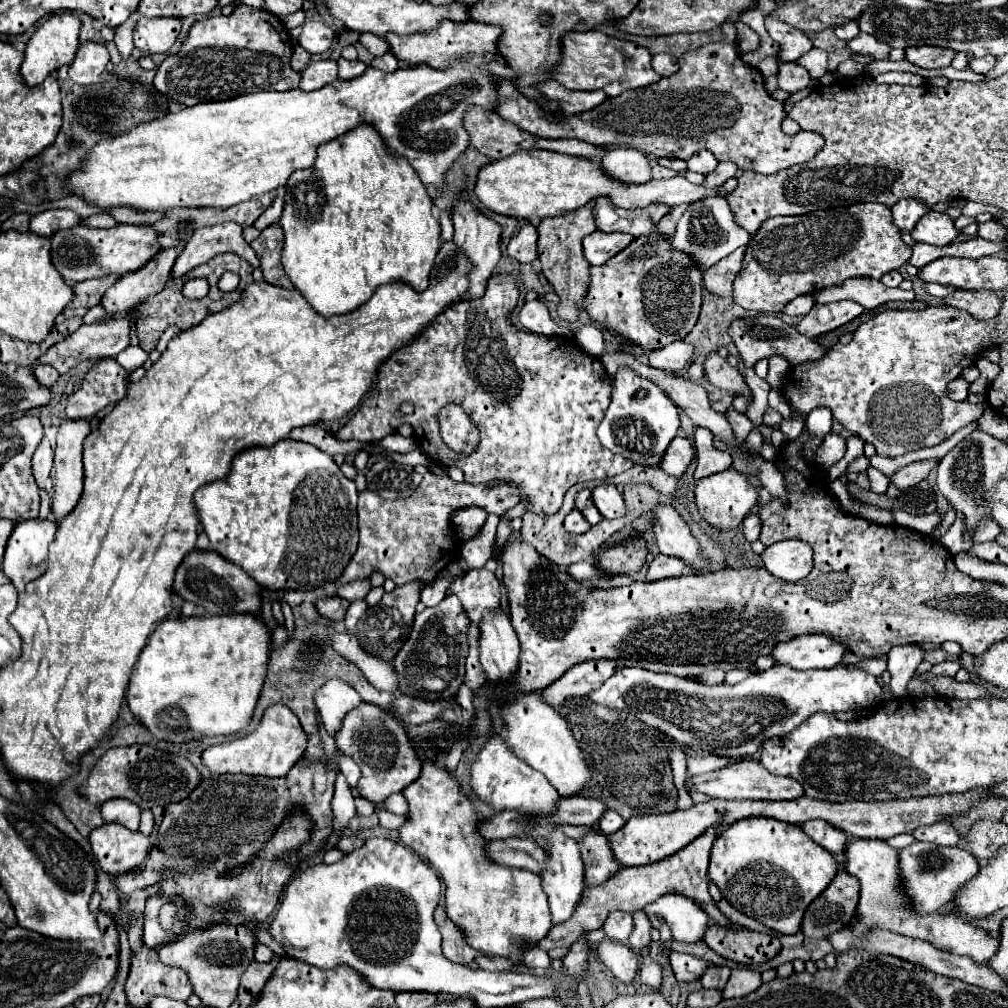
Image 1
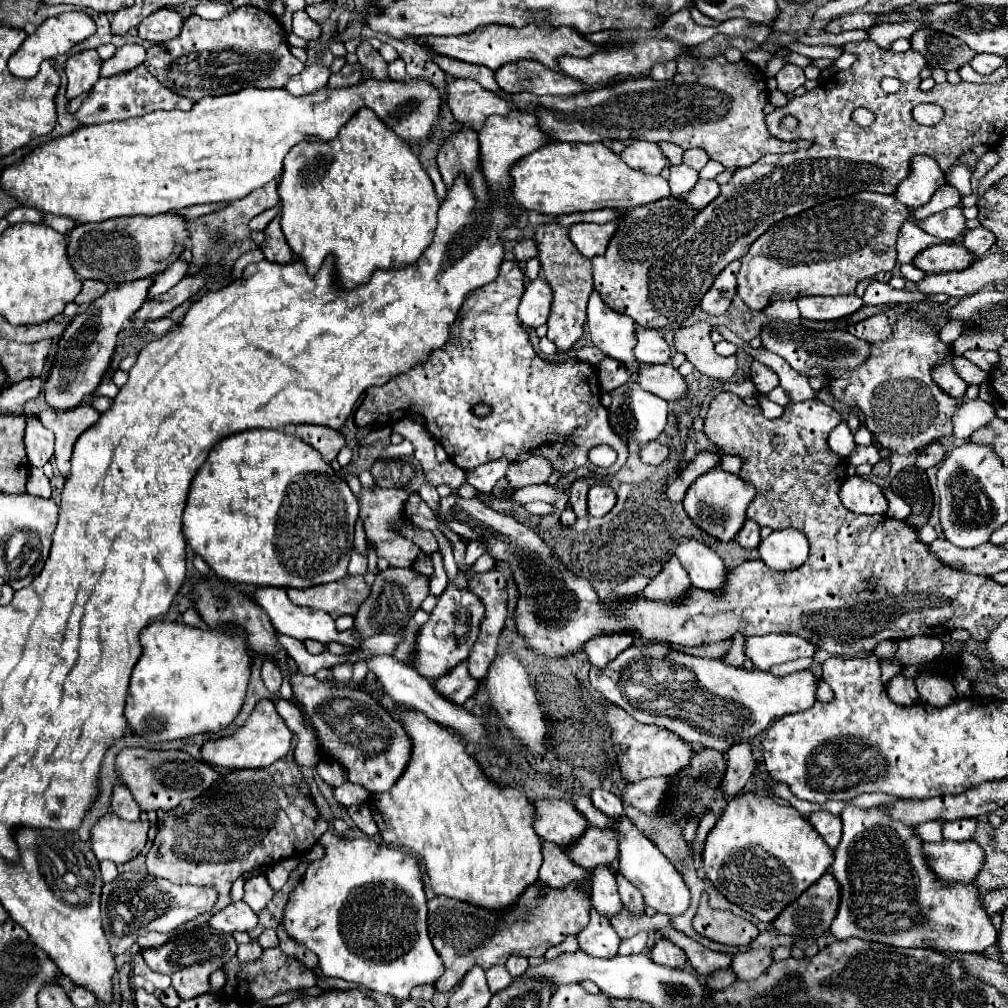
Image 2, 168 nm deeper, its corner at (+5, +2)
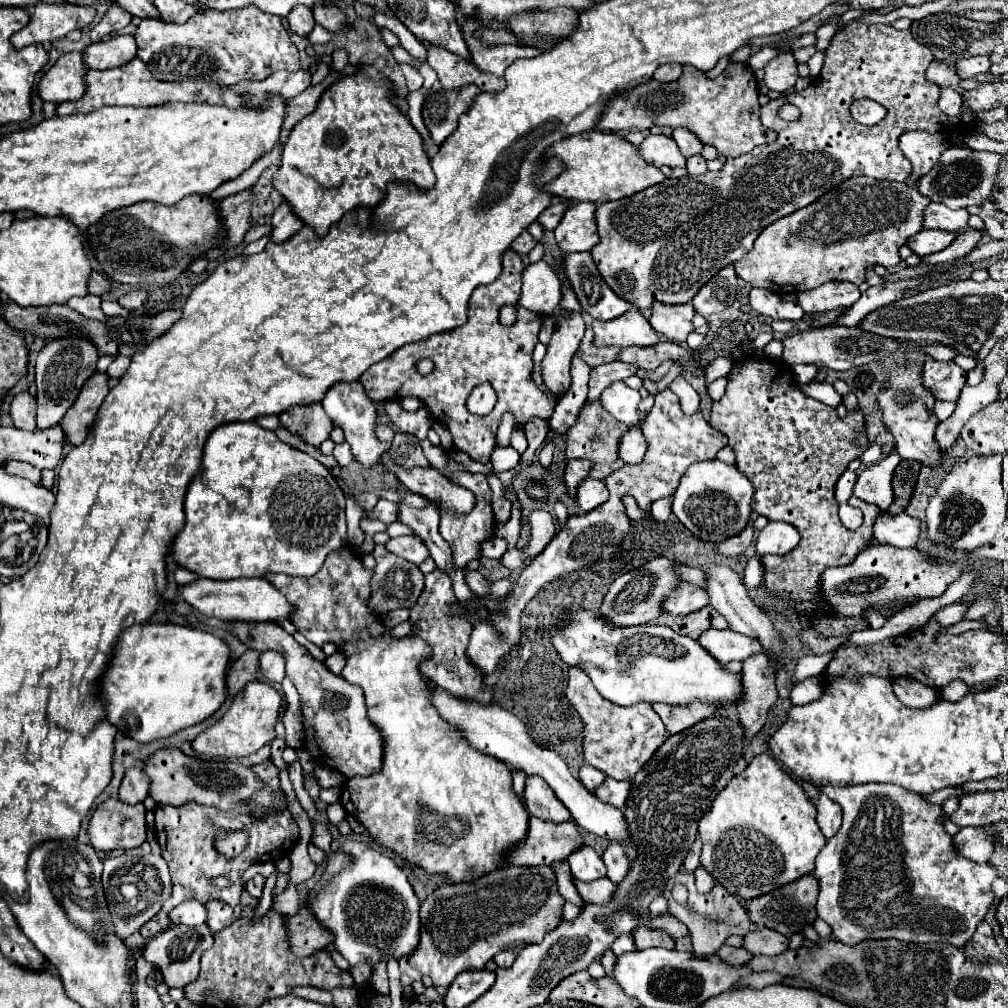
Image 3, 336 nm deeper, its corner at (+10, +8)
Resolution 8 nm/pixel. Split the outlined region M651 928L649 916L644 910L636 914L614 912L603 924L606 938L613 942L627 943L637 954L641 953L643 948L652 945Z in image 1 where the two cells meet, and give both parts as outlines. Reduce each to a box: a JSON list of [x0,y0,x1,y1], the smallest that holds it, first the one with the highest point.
[[627,910,652,954],[603,911,633,943]]

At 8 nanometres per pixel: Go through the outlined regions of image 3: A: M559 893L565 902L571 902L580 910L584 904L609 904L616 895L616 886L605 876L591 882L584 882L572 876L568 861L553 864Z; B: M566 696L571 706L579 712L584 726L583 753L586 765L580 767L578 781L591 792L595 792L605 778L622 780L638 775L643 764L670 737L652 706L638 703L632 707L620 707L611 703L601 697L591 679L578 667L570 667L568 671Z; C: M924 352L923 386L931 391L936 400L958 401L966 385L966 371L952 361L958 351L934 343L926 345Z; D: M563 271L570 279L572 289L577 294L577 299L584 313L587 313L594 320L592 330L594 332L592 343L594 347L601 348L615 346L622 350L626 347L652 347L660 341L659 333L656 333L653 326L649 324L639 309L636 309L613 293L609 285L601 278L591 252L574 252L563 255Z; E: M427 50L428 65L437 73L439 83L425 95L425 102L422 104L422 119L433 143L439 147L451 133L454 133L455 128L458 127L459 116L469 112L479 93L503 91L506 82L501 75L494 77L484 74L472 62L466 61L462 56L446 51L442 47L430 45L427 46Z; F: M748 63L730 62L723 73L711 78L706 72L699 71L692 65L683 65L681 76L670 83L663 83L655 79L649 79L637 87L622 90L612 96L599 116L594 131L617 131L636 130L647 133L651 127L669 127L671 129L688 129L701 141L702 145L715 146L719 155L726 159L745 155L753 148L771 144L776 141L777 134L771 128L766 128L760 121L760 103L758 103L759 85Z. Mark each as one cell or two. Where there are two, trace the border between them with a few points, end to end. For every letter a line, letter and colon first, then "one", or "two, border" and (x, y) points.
A: two, border (572, 876), (572, 883), (584, 903)
B: two, border (586, 764), (588, 763), (598, 768), (608, 777)
C: two, border (926, 355), (929, 354), (934, 359), (941, 361), (951, 361)
D: two, border (633, 307), (609, 320), (594, 320)
E: two, border (438, 86), (446, 89), (458, 89), (474, 83), (482, 91)
F: one

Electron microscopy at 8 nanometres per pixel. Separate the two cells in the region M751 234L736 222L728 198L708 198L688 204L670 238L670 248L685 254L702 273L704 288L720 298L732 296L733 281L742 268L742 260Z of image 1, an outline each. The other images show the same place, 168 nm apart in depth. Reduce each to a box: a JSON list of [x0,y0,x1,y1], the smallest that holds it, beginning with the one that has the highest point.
[[670,198,751,274],[703,246,746,298]]

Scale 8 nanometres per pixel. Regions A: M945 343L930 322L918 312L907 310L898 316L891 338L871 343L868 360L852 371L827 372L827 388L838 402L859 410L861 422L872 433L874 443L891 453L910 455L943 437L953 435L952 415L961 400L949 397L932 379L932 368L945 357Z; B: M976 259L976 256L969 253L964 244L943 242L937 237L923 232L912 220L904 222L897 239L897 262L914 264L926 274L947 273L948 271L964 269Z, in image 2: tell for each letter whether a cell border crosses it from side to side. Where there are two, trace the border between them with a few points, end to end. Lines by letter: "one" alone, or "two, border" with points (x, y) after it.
A: one
B: two, border (942, 242), (931, 244), (922, 249), (913, 258), (912, 263)

